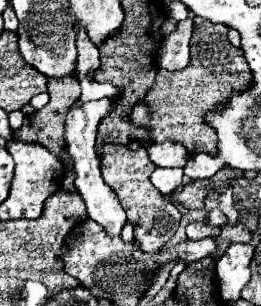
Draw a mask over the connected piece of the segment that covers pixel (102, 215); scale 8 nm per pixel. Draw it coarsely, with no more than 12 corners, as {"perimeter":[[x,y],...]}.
{"perimeter":[[109,99],[73,103],[65,117],[75,185],[89,219],[119,235],[125,209],[95,155]]}

